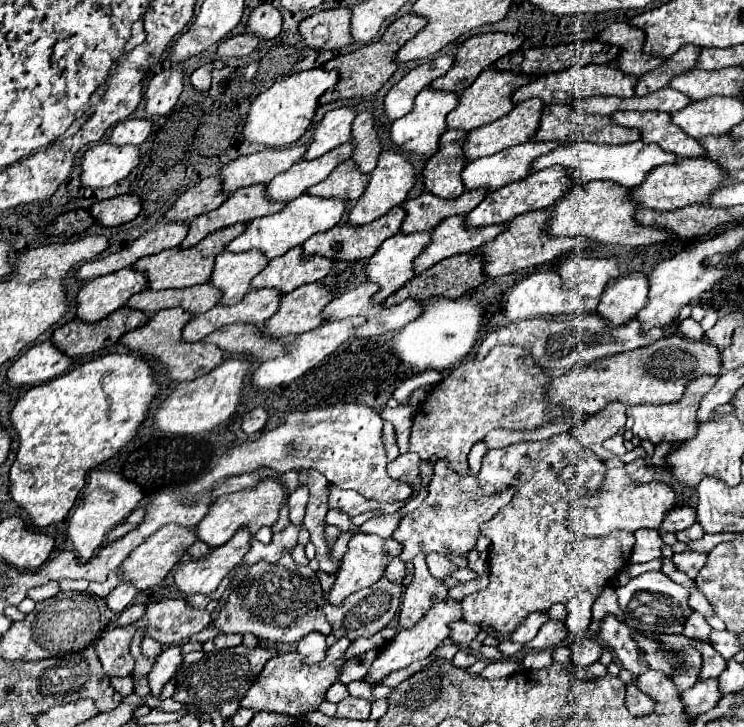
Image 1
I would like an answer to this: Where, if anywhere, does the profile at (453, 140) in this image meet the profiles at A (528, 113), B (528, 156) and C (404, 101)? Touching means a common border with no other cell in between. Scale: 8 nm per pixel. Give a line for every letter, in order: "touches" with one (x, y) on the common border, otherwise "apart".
A: touches (463, 147)
B: touches (461, 176)
C: apart

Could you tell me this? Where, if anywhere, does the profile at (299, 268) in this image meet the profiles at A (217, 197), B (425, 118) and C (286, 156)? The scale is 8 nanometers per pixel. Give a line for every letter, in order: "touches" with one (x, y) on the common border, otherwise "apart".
A: apart
B: apart
C: apart

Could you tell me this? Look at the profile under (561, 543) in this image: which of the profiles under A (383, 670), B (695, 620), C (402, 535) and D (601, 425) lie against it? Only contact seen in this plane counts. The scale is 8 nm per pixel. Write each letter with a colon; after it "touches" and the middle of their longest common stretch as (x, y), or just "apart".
A: touches (461, 610)
B: apart
C: touches (491, 495)
D: touches (592, 452)

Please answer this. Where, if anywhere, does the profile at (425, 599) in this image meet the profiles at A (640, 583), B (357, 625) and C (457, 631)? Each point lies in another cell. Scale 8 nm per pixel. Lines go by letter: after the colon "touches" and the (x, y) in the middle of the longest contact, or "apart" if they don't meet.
A: apart
B: touches (400, 602)
C: apart

